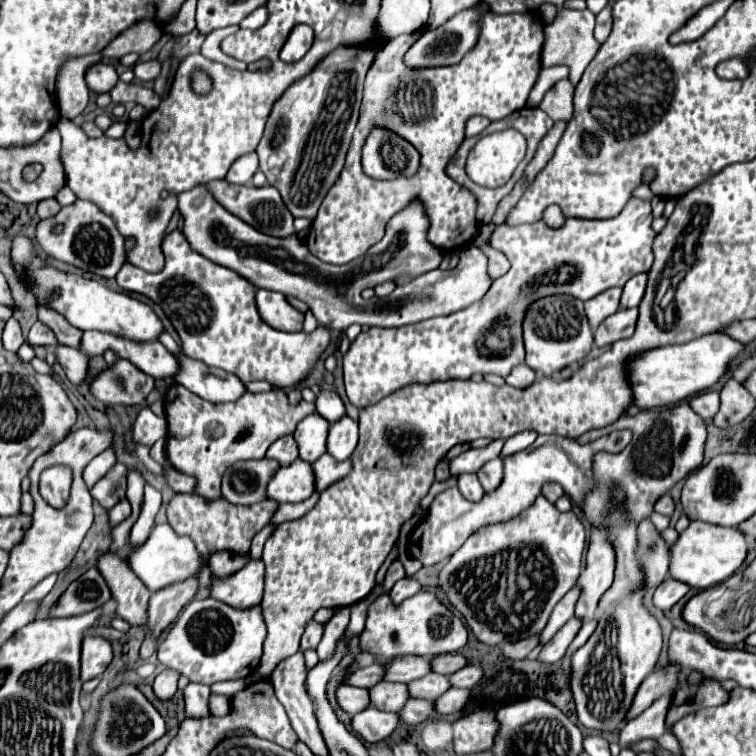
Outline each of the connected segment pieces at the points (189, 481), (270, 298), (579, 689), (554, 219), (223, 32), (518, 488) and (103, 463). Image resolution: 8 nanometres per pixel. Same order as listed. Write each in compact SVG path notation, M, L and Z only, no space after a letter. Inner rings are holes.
M166 469L166 481L176 493L192 493L196 489L196 477L178 473L174 469Z
M258 289L256 291L256 305L260 317L274 329L282 331L300 331L304 313L294 309L284 295Z
M618 507L608 515L604 525L610 529L608 539L616 549L616 577L610 591L600 599L598 629L572 655L572 693L580 725L612 733L626 719L640 683L652 673L660 657L662 633L658 621L642 605L642 591L638 591L642 575L634 557L636 525L626 521ZM614 671L618 671L620 677L616 677Z
M558 205L546 207L546 211L544 211L544 221L546 221L550 227L560 227L560 223L564 221L564 215L562 215L560 207L558 207Z
M225 27L215 29L208 35L208 41L202 45L202 55L206 59L212 59L212 61L218 61L222 65L228 65L228 67L234 67L234 69L246 69L246 63L234 59L234 57L228 57L222 49L220 49L220 43L224 37L228 37L230 33L236 33L238 27Z
M612 431L610 435L600 437L588 445L580 445L574 439L566 439L566 437L558 437L558 435L538 435L538 438L526 451L502 457L502 463L504 463L502 483L496 491L486 493L482 497L482 501L472 503L472 501L464 499L456 487L450 487L450 489L438 493L434 497L432 505L428 507L426 517L410 533L406 549L412 555L416 553L416 559L424 567L430 567L444 559L450 559L450 555L460 549L460 545L468 539L468 535L478 531L482 525L508 521L508 519L520 515L524 509L528 509L534 503L534 499L540 495L540 487L546 481L560 483L562 489L566 491L566 495L574 503L582 505L582 497L592 487L592 455L602 449L616 453L616 451L622 451L628 443L630 443L630 431Z
M108 447L106 451L102 451L100 455L96 455L84 469L84 483L88 487L92 487L98 479L102 479L116 463L116 455L114 455L114 447Z

